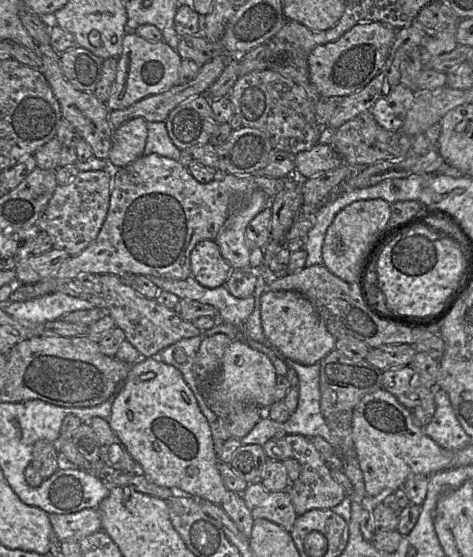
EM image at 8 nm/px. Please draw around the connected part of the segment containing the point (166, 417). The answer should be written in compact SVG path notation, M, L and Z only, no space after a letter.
M157 354L134 363L124 384L122 391L115 397L108 422L137 463L138 470L158 486L181 489L196 499L220 505L228 490L218 470L219 458L214 451L211 428L182 373L160 361Z

